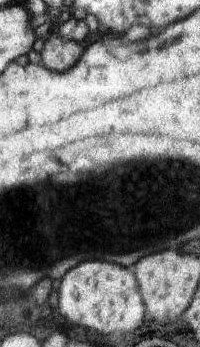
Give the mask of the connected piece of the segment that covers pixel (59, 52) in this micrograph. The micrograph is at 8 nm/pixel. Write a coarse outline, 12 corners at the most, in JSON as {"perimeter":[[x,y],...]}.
{"perimeter":[[50,34],[40,53],[48,69],[76,65],[84,49],[77,41]]}

